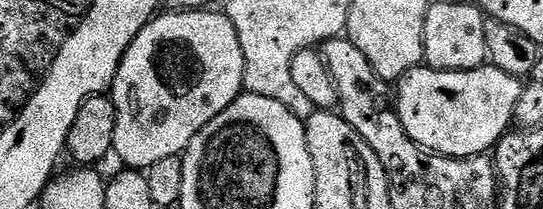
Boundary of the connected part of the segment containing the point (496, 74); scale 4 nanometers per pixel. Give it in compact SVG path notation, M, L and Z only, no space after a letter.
M491 63L470 71L449 73L441 69L421 67L411 69L405 77L400 78L394 89L394 104L396 114L402 119L402 127L406 127L406 135L410 135L410 139L423 149L430 153L439 153L442 157L479 157L495 150L501 137L509 132L523 90L521 78L506 75L506 71Z

